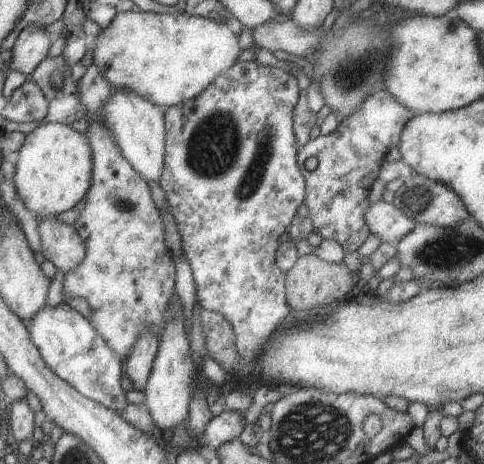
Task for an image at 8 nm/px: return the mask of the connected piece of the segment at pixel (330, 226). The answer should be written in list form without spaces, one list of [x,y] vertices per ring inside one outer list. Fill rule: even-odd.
[[[384,90],[368,97],[360,106],[360,110],[354,112],[352,116],[339,120],[338,128],[332,134],[315,136],[308,144],[299,148],[298,166],[306,180],[304,204],[310,209],[307,218],[312,220],[314,231],[322,239],[338,242],[344,248],[345,254],[358,251],[371,235],[370,228],[366,224],[366,212],[371,203],[368,198],[370,190],[378,179],[388,152],[394,147],[400,147],[402,132],[407,123],[416,115],[414,110],[406,108],[402,102],[398,102],[398,98],[394,98],[390,92]],[[310,157],[318,160],[316,170],[305,168],[305,161]]]

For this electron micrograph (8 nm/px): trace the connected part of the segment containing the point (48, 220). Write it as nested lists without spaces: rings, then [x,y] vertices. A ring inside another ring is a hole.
[[[58,215],[42,217],[38,222],[38,232],[44,258],[64,273],[82,262],[86,248],[76,226],[63,223],[57,217]]]

